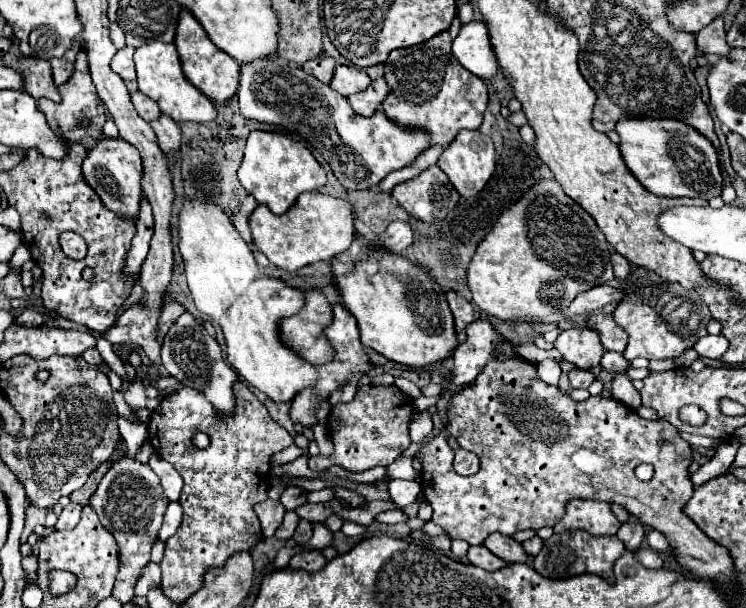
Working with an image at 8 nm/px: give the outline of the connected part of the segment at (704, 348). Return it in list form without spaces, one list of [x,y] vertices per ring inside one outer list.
[[[722,334],[718,336],[704,336],[694,344],[694,350],[704,358],[720,358],[728,350],[728,342]]]

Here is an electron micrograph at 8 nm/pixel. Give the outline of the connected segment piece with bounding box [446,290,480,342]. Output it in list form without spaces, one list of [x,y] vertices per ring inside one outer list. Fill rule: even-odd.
[[[448,290],[446,292],[446,298],[448,298],[448,304],[450,304],[450,310],[454,314],[454,324],[456,324],[456,334],[458,334],[458,342],[464,342],[466,340],[466,326],[474,320],[480,318],[480,310],[474,308],[474,304],[470,304],[464,296],[460,296],[458,292],[454,290]]]

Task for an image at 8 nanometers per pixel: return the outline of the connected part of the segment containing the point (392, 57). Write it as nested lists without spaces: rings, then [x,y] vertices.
[[[454,18],[454,22],[450,24],[448,30],[436,34],[434,38],[414,46],[414,48],[402,48],[402,50],[392,50],[388,54],[388,60],[384,64],[384,80],[390,86],[390,94],[386,96],[386,100],[382,102],[382,110],[384,114],[398,126],[402,128],[420,128],[426,130],[430,134],[430,146],[448,146],[456,134],[462,128],[470,128],[470,130],[478,130],[482,124],[482,116],[484,110],[488,106],[488,90],[486,84],[480,78],[474,78],[468,70],[462,70],[462,66],[458,64],[458,60],[452,54],[452,42],[458,36],[458,30],[462,28],[460,18]]]

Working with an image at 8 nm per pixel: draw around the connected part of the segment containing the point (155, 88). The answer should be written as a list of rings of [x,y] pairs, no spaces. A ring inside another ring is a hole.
[[[148,42],[146,46],[136,48],[134,62],[136,62],[136,72],[138,72],[138,78],[136,78],[138,90],[142,94],[146,94],[148,98],[156,100],[156,104],[160,106],[162,114],[170,116],[174,122],[198,122],[198,124],[206,124],[206,122],[216,120],[218,110],[212,104],[212,100],[206,98],[198,88],[194,88],[186,80],[174,44]]]

